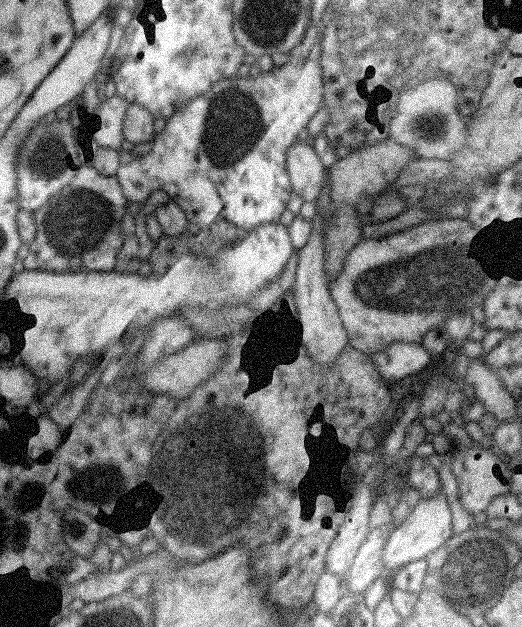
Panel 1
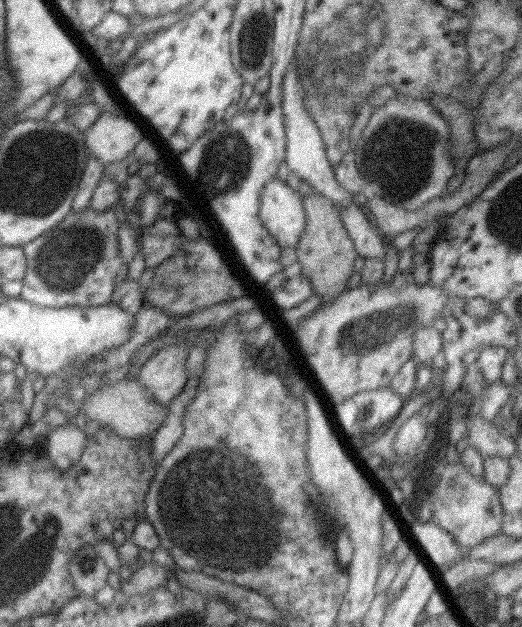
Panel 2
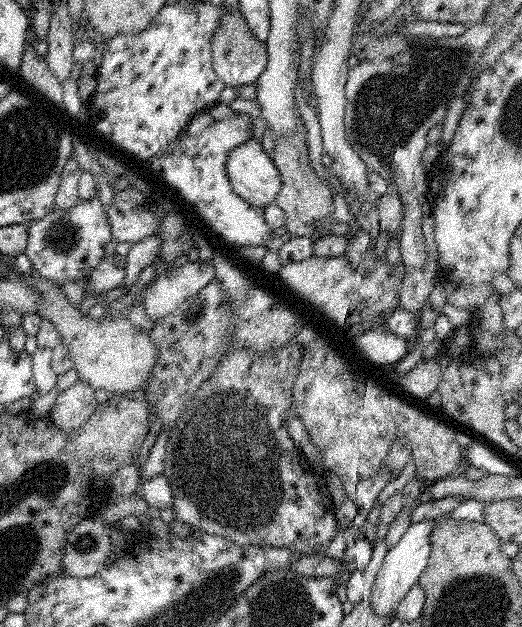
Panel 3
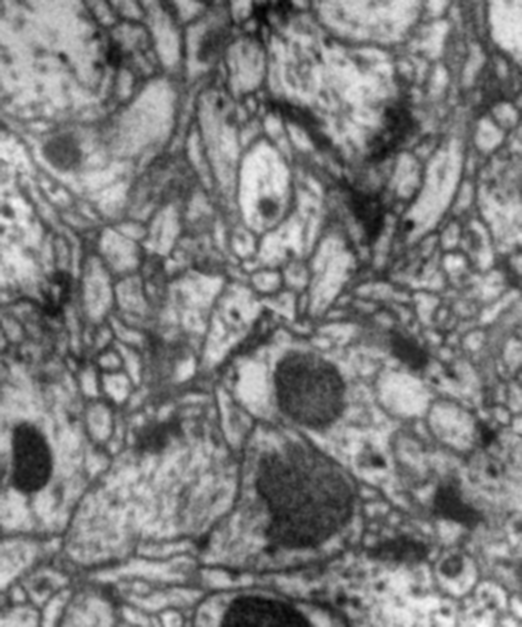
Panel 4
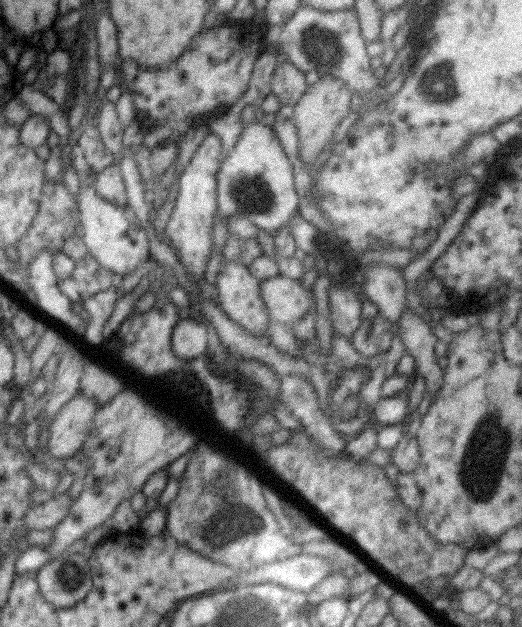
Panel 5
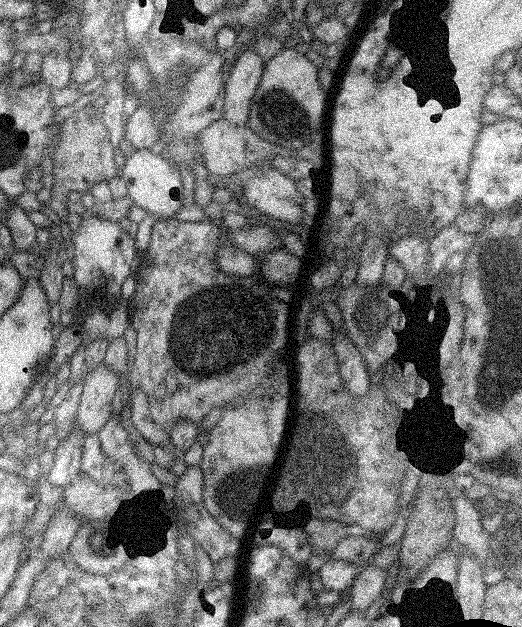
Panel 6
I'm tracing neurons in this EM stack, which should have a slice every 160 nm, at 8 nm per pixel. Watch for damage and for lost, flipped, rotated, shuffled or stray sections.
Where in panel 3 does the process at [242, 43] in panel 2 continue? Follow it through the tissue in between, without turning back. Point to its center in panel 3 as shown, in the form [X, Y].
[239, 58]

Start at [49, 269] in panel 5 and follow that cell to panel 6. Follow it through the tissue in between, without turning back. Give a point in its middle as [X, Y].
[103, 256]

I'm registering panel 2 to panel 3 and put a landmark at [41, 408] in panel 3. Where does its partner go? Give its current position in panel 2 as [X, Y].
[36, 438]

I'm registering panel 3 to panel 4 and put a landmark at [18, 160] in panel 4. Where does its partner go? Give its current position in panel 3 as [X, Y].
[497, 64]

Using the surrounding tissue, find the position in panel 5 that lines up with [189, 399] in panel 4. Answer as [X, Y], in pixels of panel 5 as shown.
[308, 426]

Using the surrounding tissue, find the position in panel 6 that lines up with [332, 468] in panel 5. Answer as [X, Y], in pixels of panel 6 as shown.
[353, 391]

